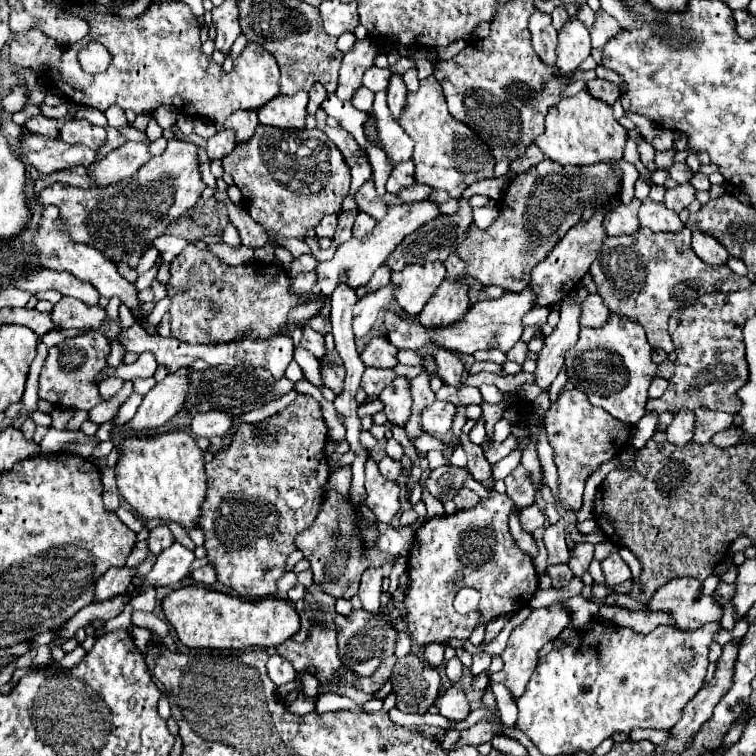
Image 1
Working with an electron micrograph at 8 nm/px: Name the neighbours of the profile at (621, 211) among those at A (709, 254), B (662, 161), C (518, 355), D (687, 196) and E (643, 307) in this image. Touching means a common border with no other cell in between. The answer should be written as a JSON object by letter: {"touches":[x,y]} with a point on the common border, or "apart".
{"A":"apart","B":"apart","C":"apart","D":"apart","E":{"touches":[624,234]}}

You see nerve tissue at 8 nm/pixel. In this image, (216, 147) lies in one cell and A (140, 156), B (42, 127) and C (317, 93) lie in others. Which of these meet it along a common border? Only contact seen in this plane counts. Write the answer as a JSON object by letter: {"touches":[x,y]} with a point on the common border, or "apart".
{"A":"apart","B":"apart","C":"apart"}

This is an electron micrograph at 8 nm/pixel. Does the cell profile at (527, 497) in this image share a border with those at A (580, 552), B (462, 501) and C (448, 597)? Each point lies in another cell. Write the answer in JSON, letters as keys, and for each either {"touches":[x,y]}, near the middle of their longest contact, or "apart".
{"A":"apart","B":"apart","C":{"touches":[511,499]}}

